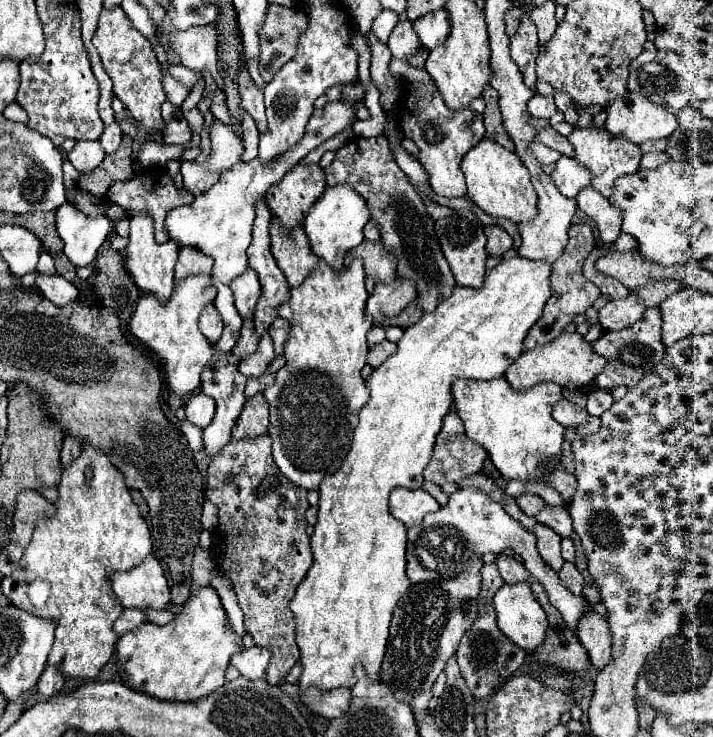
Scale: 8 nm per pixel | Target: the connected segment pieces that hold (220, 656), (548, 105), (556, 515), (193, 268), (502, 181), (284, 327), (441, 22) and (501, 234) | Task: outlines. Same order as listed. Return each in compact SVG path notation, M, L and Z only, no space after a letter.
M201 587L197 595L189 597L185 609L177 615L177 619L171 625L143 623L141 627L137 627L137 631L129 631L121 635L117 641L117 663L123 667L123 677L127 679L125 681L127 687L143 691L163 701L193 703L211 695L225 683L225 669L229 665L229 659L241 649L243 649L241 637L229 627L227 615L217 591L213 587Z
M535 93L535 97L531 97L531 101L527 103L527 109L531 115L543 117L543 119L549 119L557 111L555 101L551 97L543 97L539 93Z
M547 505L547 509L543 509L543 513L539 513L537 521L551 527L561 537L569 537L573 531L571 515L567 513L567 507L549 507Z
M179 249L179 261L175 265L175 281L201 273L211 275L211 259L203 257L197 249Z
M481 139L461 163L461 171L467 183L467 197L483 209L487 215L495 219L509 219L513 223L527 223L533 221L537 215L537 193L531 183L531 175L527 167L519 161L519 157L495 141Z
M279 317L279 319L273 321L273 325L269 329L269 335L273 339L273 345L275 345L275 353L277 355L283 355L283 345L285 345L285 341L289 337L289 331L291 331L291 325L285 319Z
M443 9L433 11L433 13L427 13L425 17L419 17L413 23L413 29L419 35L423 47L435 49L435 47L443 45L447 41L447 37L449 37L449 31L451 31L449 15Z
M485 225L485 235L487 235L487 255L489 257L503 255L505 251L513 247L513 239L499 225Z

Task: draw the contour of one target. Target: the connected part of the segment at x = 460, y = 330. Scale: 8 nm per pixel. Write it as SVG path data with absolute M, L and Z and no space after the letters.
M513 257L503 259L497 267L487 271L487 279L481 289L457 285L453 295L441 301L435 311L423 313L415 325L405 329L405 335L397 343L397 353L373 369L365 381L371 399L361 407L359 425L353 433L353 445L341 467L331 477L327 475L319 485L319 519L311 535L313 565L305 579L299 583L297 593L289 605L295 619L297 645L301 649L299 661L303 671L297 681L299 691L317 687L325 693L337 687L353 687L357 681L353 675L355 665L363 665L371 681L377 679L387 649L393 609L411 585L409 577L405 575L407 529L387 511L389 491L397 485L421 487L423 469L431 459L435 437L441 431L443 417L453 401L453 381L457 377L503 377L513 361L523 353L523 339L527 331L539 321L543 305L551 295L549 275L551 265L545 261Z

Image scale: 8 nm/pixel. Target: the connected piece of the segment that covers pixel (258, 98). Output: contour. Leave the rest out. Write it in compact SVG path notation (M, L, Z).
M243 69L239 73L239 93L241 93L241 105L243 109L255 119L257 129L261 133L267 131L267 119L265 119L265 105L263 105L263 91L257 89L249 73Z

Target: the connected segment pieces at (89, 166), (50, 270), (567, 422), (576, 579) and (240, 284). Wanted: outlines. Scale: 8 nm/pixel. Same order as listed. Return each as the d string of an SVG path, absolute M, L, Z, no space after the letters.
M79 141L67 157L77 171L89 173L95 169L95 165L99 165L103 161L105 151L99 145L99 141Z
M43 251L43 253L41 253L39 263L37 263L37 269L39 269L39 273L45 273L45 275L53 275L53 273L55 273L53 257L51 257L47 251Z
M561 399L561 401L555 405L553 417L555 417L555 421L559 421L559 423L565 425L565 427L583 425L583 423L589 421L589 413L587 413L585 409L577 407L575 403L569 403L569 401L565 401L565 399Z
M565 563L563 569L561 569L557 575L559 575L559 581L561 581L573 595L581 595L583 575L581 575L579 569L575 567L575 563Z
M249 267L243 275L239 275L231 283L233 295L235 295L235 307L243 319L253 319L255 305L261 297L261 285L257 279L257 273Z

